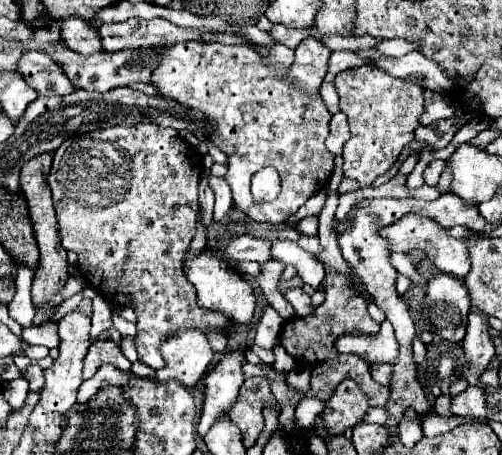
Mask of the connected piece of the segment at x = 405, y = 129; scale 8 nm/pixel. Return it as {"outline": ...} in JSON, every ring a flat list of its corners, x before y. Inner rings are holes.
{"outline":[[370,68,370,78,344,78,342,82,334,82,334,88,338,92,338,96,346,94,352,98,340,98,340,112,346,114,348,118,348,126,350,126,350,140,344,144,344,164,342,164,342,172,346,178,356,180,360,188,370,186,380,174,386,174,392,168,392,162,396,162,396,158,400,156,402,148,406,144,410,144,414,140,414,130,416,126,420,126,420,114,424,112,424,98,422,98,422,88,412,84,412,82,404,82,398,80,378,68]]}

